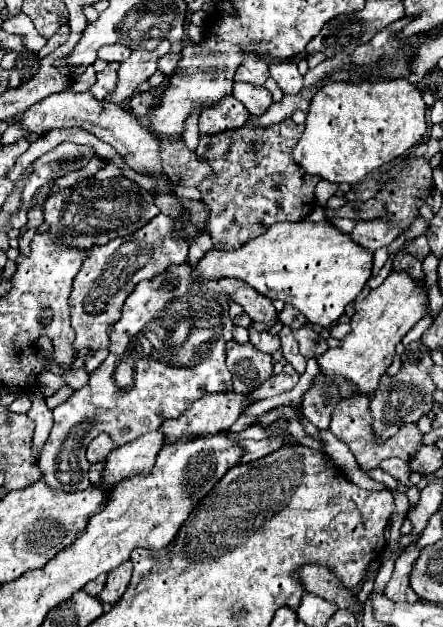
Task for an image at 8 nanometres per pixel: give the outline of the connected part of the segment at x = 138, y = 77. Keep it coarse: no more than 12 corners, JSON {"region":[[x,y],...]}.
{"region":[[168,41],[154,51],[132,51],[120,63],[118,85],[104,103],[126,103],[170,51]]}

